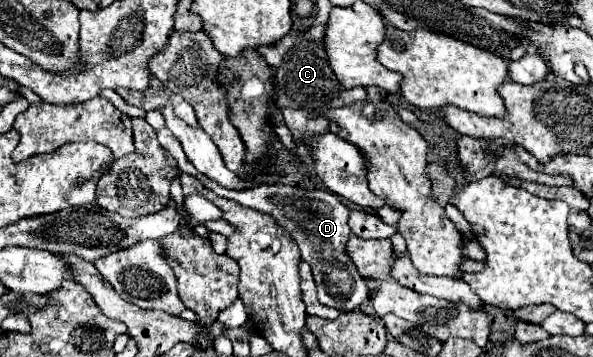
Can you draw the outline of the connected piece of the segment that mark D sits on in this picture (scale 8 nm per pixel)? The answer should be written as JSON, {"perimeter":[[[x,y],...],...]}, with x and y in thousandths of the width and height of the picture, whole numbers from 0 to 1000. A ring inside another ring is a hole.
{"perimeter":[[[282,359],[263,364],[263,375],[270,406],[297,445],[305,482],[334,496],[351,529],[358,529],[371,552],[395,557],[395,563],[408,569],[411,580],[459,602],[496,664],[509,725],[519,731],[530,754],[530,782],[536,798],[536,843],[543,854],[563,860],[580,877],[580,871],[597,871],[621,832],[624,815],[621,815],[617,787],[607,776],[607,765],[594,742],[590,720],[580,709],[580,686],[590,658],[590,636],[587,636],[590,585],[583,574],[577,574],[577,563],[567,546],[560,546],[546,529],[509,529],[509,524],[489,524],[489,518],[442,518],[442,524],[411,529],[411,535],[378,529],[374,518],[364,518],[364,507],[347,501],[331,476],[315,445],[300,389]],[[526,709],[536,714],[536,731],[526,725]]]}

